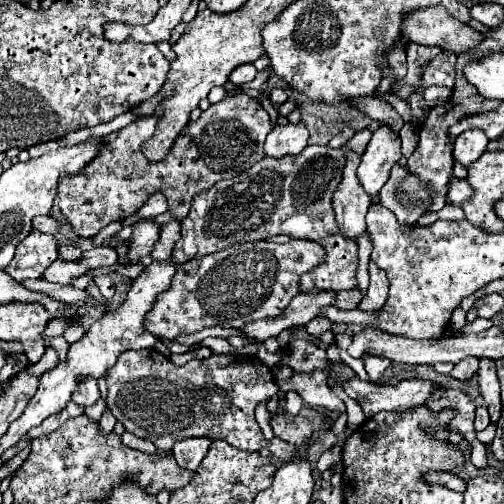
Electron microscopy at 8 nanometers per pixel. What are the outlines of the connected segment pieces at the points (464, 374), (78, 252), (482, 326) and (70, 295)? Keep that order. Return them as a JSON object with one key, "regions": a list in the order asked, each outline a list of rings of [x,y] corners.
{"regions":[[[[467,357],[463,361],[459,361],[455,365],[455,369],[451,371],[451,377],[455,379],[469,379],[471,375],[475,375],[479,369],[479,359],[477,357]]],[[[59,245],[59,255],[65,261],[79,261],[83,257],[83,251],[75,245]]],[[[477,317],[473,322],[467,323],[458,333],[480,333],[493,326],[491,319]]],[[[45,277],[27,279],[27,281],[23,281],[23,287],[25,287],[25,285],[27,285],[27,289],[39,291],[39,293],[51,297],[51,299],[61,301],[61,303],[71,303],[71,305],[81,307],[81,305],[85,305],[85,301],[87,301],[85,291],[79,291],[79,289],[75,289],[75,287],[71,287],[71,285],[65,285],[65,287],[63,287],[63,285],[55,285],[55,283],[51,283],[51,281],[45,281]]]]}

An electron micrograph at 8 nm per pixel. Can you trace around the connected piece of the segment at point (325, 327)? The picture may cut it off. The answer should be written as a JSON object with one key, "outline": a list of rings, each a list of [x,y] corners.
{"outline":[[[317,315],[317,317],[313,317],[307,325],[295,327],[295,329],[305,329],[309,335],[313,335],[315,339],[319,339],[319,337],[321,337],[321,333],[331,331],[331,327],[333,327],[333,321],[331,321],[331,319],[327,319],[325,315]]]}

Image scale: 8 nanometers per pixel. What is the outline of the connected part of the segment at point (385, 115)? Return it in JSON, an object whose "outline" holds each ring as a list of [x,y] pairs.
{"outline":[[[359,97],[359,99],[351,101],[351,103],[355,107],[359,107],[359,109],[363,109],[371,119],[389,125],[395,133],[399,133],[401,127],[403,127],[403,123],[405,123],[401,119],[401,115],[389,103],[385,103],[381,99],[375,99],[375,97]]]}

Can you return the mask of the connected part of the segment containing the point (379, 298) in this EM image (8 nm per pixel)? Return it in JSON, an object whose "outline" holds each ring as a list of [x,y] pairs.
{"outline":[[[369,263],[369,289],[363,297],[363,301],[359,303],[359,309],[363,311],[379,311],[385,301],[387,301],[387,291],[389,291],[389,281],[387,281],[387,273],[383,269],[379,269],[375,263]]]}

